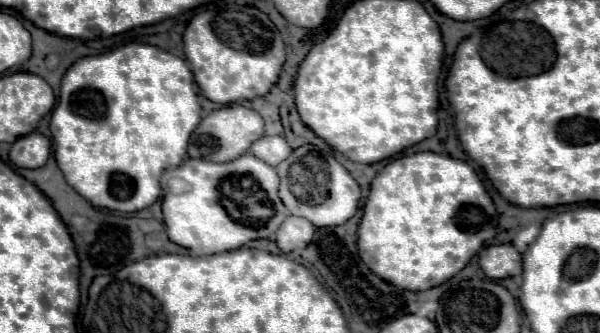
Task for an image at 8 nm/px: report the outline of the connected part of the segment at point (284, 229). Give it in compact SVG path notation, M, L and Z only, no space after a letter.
M289 216L281 228L277 230L277 246L283 252L293 252L297 248L305 248L315 234L315 226L307 224L307 220L297 218L297 216Z

